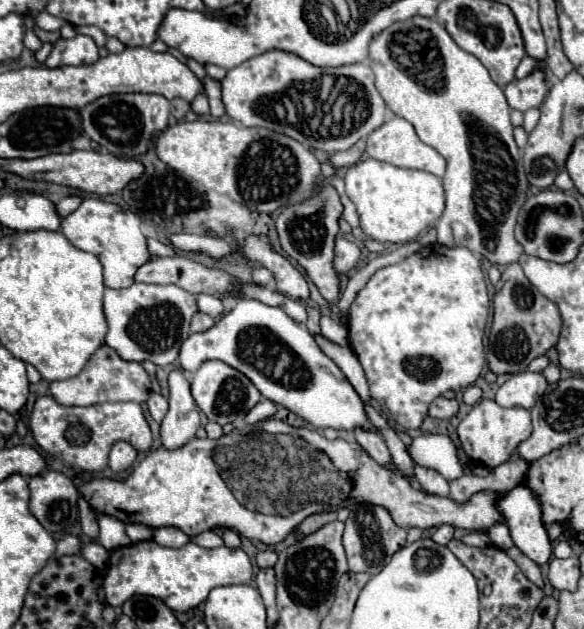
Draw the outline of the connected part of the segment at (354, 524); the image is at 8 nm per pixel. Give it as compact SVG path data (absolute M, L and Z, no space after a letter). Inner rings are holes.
M367 503L353 505L349 519L345 521L345 533L343 533L343 547L347 553L349 569L353 573L359 573L359 571L365 571L369 575L379 573L391 561L393 553L405 547L405 537L407 537L407 531L395 525L391 515L387 515L387 509L371 507Z

